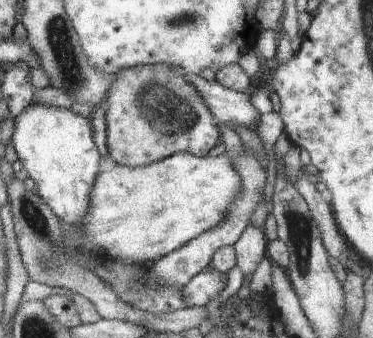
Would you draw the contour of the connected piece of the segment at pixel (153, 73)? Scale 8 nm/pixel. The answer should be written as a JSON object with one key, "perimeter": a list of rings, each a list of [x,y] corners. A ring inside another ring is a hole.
{"perimeter":[[[147,64],[120,71],[118,74],[119,77],[111,83],[103,99],[106,109],[107,149],[116,163],[129,167],[149,166],[178,152],[191,152],[191,155],[205,157],[212,151],[211,147],[217,145],[219,129],[213,121],[213,112],[182,71],[175,72],[171,71],[171,67]]]}

